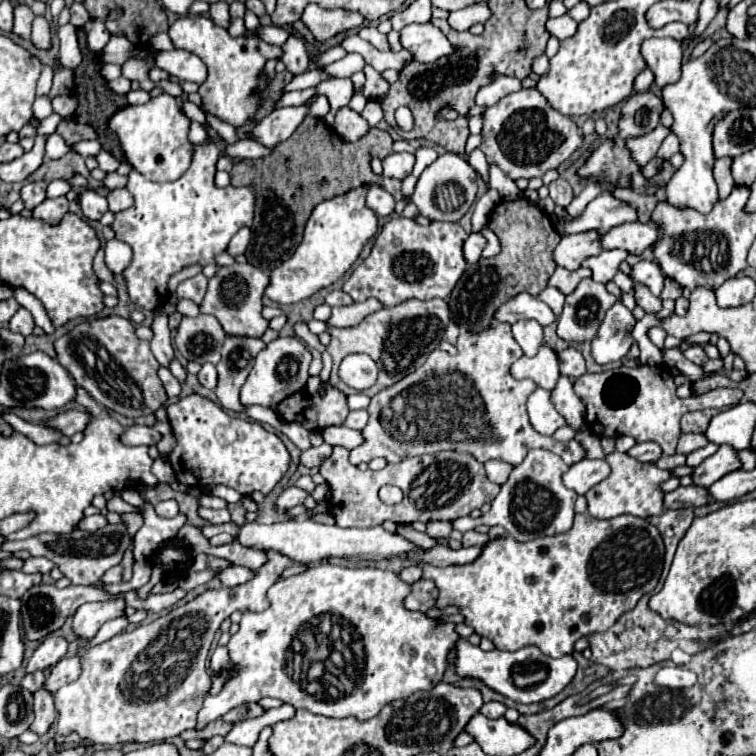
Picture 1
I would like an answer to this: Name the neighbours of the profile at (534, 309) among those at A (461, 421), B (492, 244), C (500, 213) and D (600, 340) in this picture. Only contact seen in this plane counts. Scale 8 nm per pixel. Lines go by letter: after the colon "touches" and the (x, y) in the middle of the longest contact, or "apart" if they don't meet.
A: touches (503, 322)
B: apart
C: touches (509, 299)
D: apart

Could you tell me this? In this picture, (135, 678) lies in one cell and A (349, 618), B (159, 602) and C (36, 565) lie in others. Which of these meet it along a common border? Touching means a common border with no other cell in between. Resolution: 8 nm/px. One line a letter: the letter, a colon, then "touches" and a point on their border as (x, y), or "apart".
A: touches (266, 600)
B: touches (167, 610)
C: apart

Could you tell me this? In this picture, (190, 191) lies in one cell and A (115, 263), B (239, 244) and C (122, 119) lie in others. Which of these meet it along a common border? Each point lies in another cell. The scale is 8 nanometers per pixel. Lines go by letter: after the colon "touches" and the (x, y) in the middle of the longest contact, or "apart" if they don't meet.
A: touches (129, 252)
B: touches (233, 235)
C: touches (166, 180)

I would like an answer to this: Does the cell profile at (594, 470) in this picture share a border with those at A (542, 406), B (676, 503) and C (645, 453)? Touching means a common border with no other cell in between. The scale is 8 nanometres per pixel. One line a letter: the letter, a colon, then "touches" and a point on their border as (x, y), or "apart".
A: apart
B: apart
C: apart

